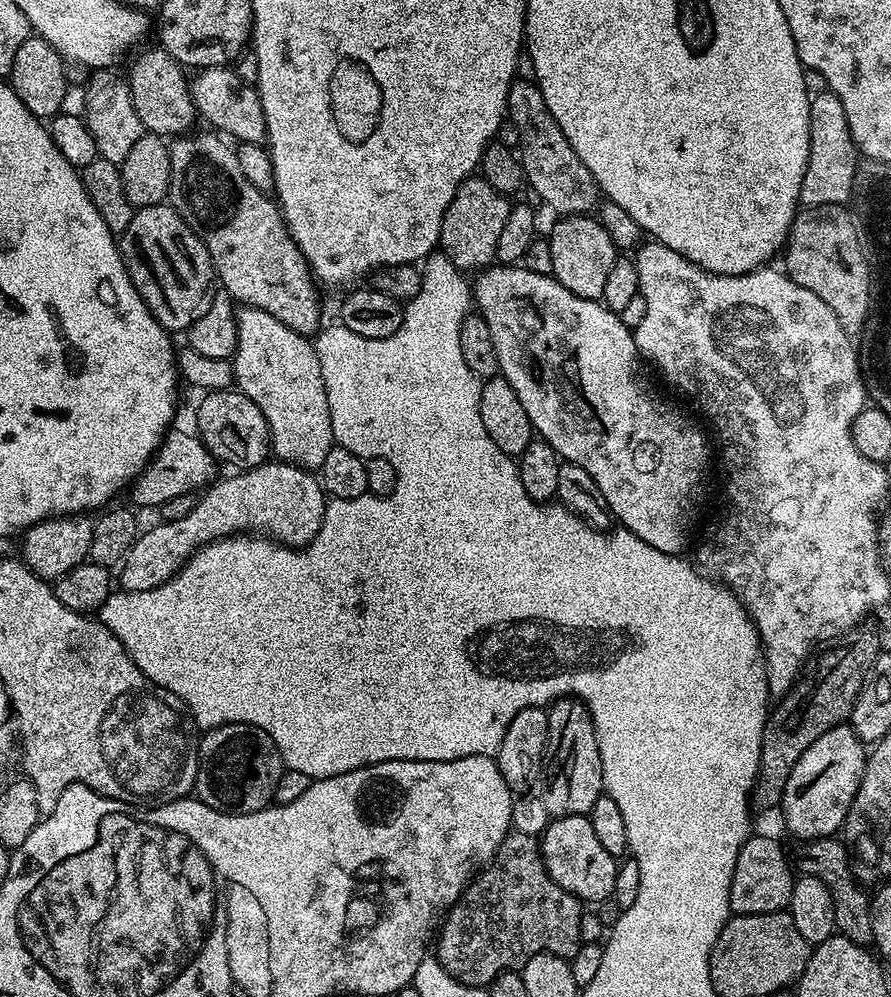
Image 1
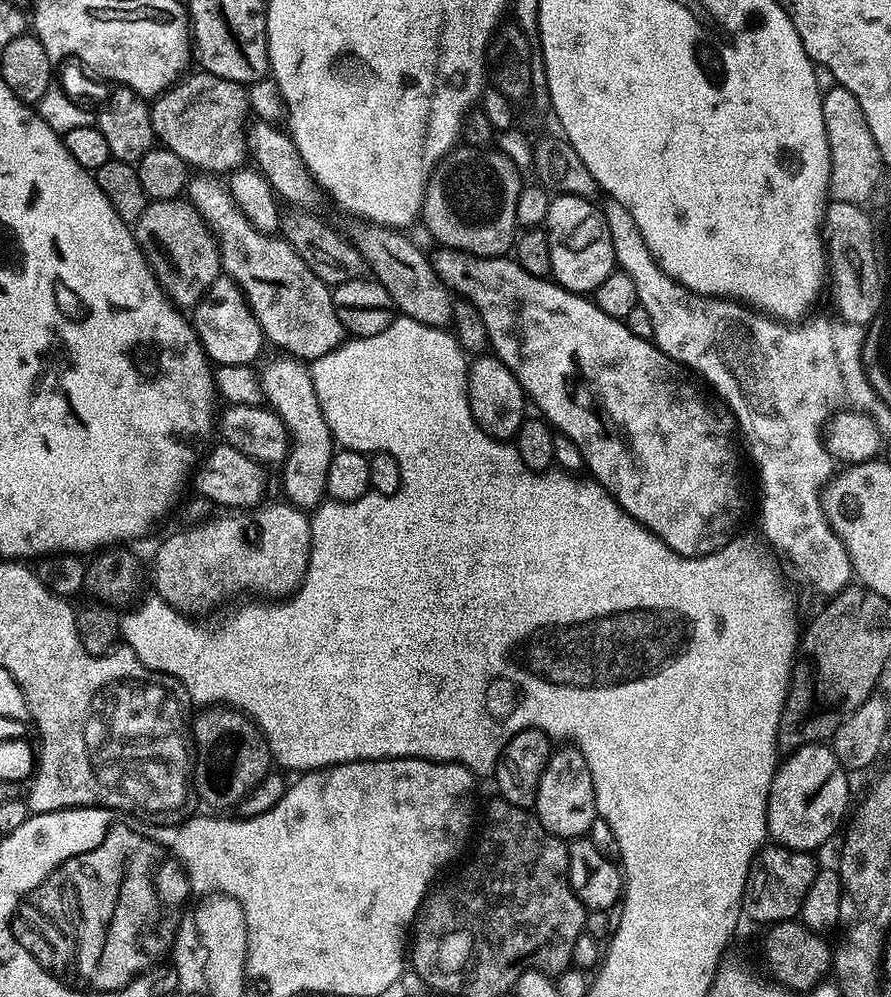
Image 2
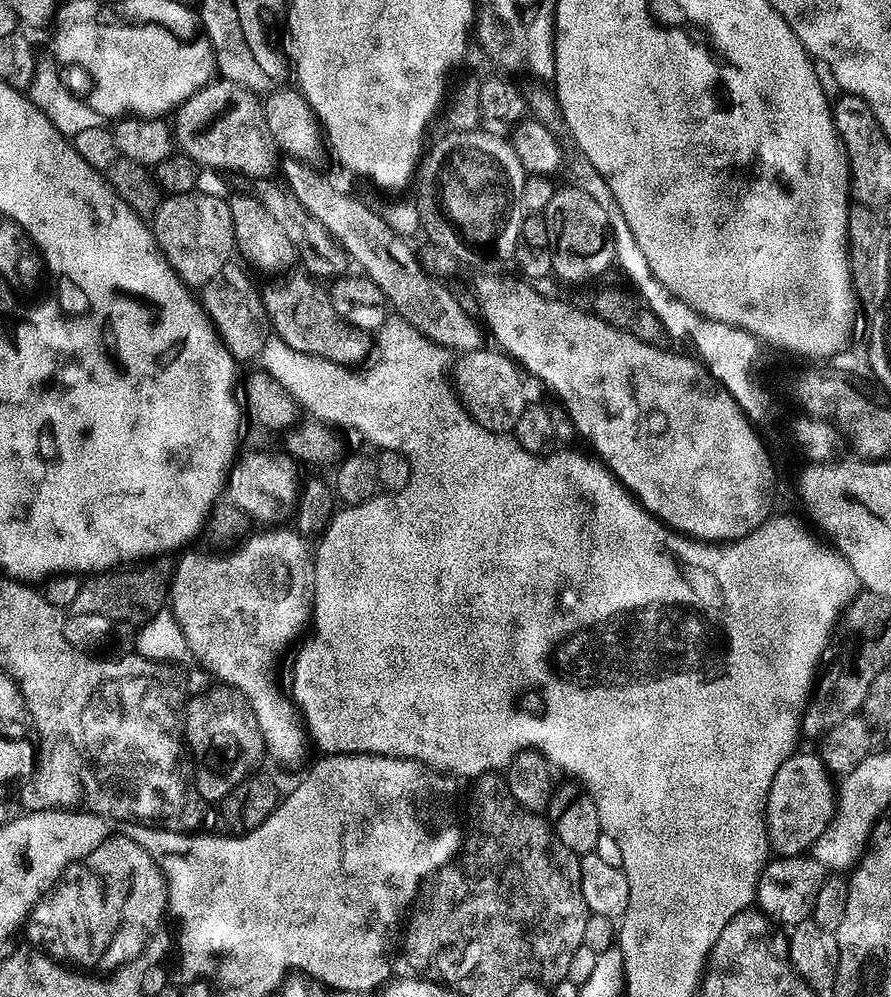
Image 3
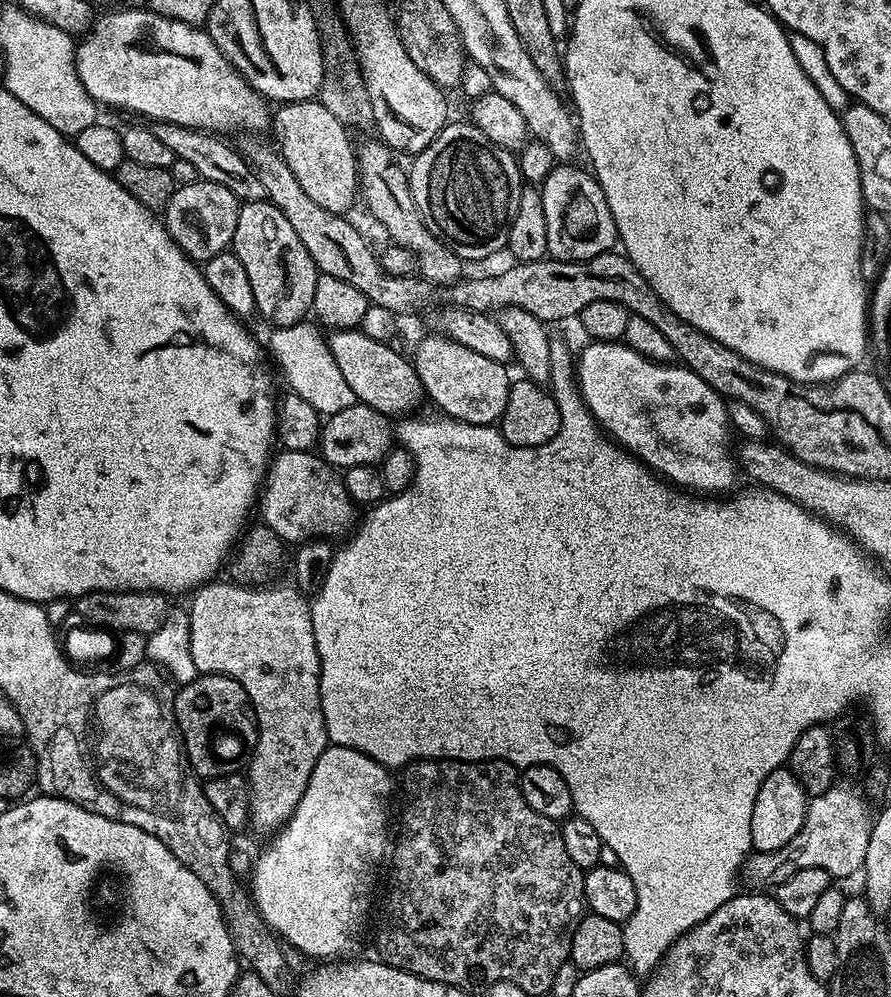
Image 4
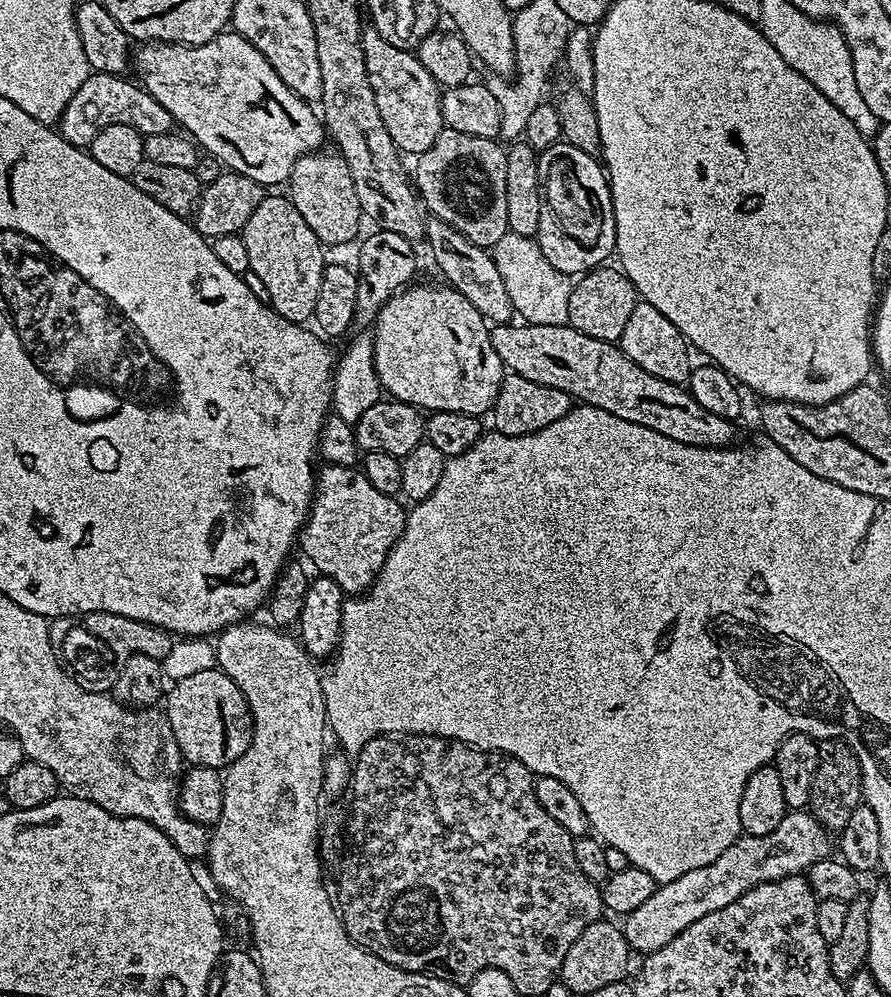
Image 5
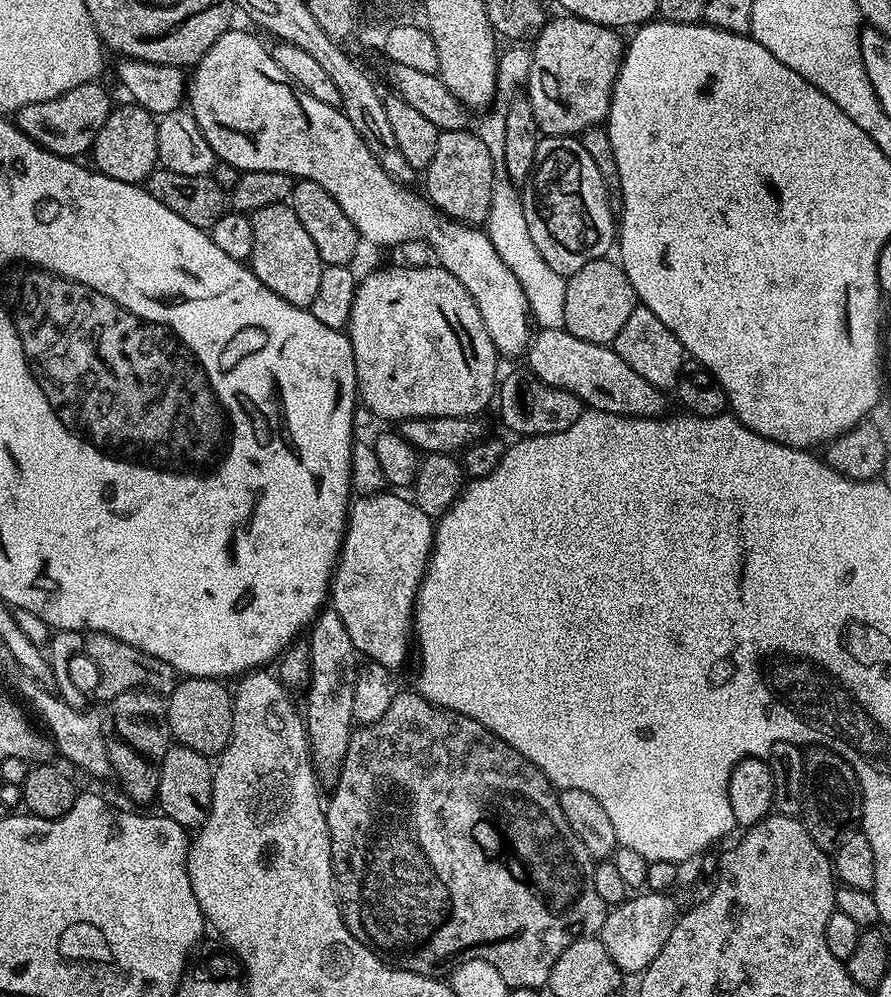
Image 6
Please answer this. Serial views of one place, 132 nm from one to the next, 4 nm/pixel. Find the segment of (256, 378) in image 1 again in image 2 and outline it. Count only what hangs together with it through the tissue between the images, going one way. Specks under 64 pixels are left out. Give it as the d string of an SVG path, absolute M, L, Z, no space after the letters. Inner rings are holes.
M280 354L263 369L259 369L260 389L264 391L267 407L286 426L288 431L288 456L282 465L284 492L296 507L315 510L326 500L326 470L334 451L332 431L324 417L309 365L295 356Z

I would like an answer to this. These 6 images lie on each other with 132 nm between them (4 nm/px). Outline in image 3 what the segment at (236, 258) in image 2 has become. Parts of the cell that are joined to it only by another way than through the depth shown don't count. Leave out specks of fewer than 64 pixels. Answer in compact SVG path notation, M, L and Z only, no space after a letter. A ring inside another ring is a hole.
M304 274L296 275L289 275L285 284L272 284L268 289L263 289L262 295L271 331L280 336L286 346L302 354L320 356L323 360L345 366L363 365L373 351L373 337L343 320L332 308L329 293L325 289L323 292L315 279Z

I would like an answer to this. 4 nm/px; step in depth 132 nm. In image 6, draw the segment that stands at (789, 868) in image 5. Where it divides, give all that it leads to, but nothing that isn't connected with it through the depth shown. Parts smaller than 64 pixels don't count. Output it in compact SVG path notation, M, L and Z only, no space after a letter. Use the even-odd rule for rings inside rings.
M648 890L625 899L623 904L615 905L605 915L598 937L605 944L607 953L620 968L621 973L642 974L648 969L650 962L656 960L677 919L676 900L672 894ZM644 894L645 896L640 896Z

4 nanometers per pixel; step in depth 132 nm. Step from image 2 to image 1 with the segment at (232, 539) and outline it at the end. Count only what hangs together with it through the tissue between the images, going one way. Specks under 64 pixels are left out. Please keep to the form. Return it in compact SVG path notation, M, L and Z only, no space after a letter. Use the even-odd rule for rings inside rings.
M265 462L256 468L246 468L232 475L236 476L228 476L225 480L217 479L197 499L196 505L186 517L179 518L178 521L156 522L149 532L141 531L137 535L132 543L132 549L124 557L122 567L119 569L121 570L120 584L124 587L121 589L125 593L145 592L162 586L184 567L186 561L199 548L205 548L208 544L213 544L215 540L224 539L225 536L259 534L261 537L275 540L277 544L285 548L299 550L305 548L318 534L324 521L326 493L320 487L319 479L309 469L283 462Z

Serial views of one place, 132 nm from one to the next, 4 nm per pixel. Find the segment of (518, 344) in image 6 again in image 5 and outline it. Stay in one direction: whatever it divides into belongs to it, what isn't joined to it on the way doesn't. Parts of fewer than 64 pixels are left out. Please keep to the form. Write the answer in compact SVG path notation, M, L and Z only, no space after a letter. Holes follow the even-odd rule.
M225 30L205 44L148 42L141 48L144 49L141 52L139 49L134 56L134 72L136 68L139 83L170 110L173 121L188 136L207 155L220 160L225 169L246 174L246 178L254 178L254 182L265 186L283 185L290 170L294 170L294 162L317 151L319 144L326 140L326 129L321 117L312 113L313 105L298 98L298 94L278 78L274 66L266 62L264 55L237 32Z

